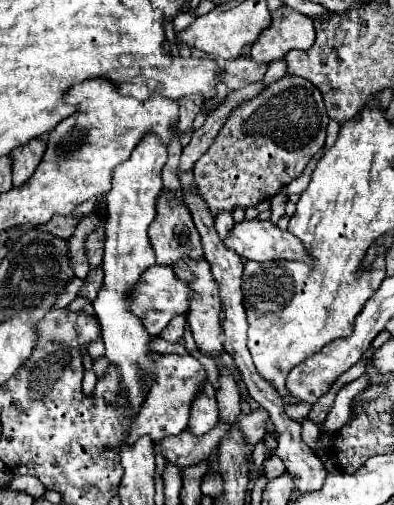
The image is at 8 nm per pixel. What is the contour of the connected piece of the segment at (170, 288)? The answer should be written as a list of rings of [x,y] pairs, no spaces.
[[[155,264],[153,268],[147,268],[137,282],[137,288],[133,288],[133,300],[129,300],[129,308],[133,308],[135,316],[141,316],[141,322],[145,324],[145,330],[151,336],[157,336],[173,316],[177,314],[187,314],[187,302],[191,296],[191,288],[181,282],[171,266],[159,266]]]

